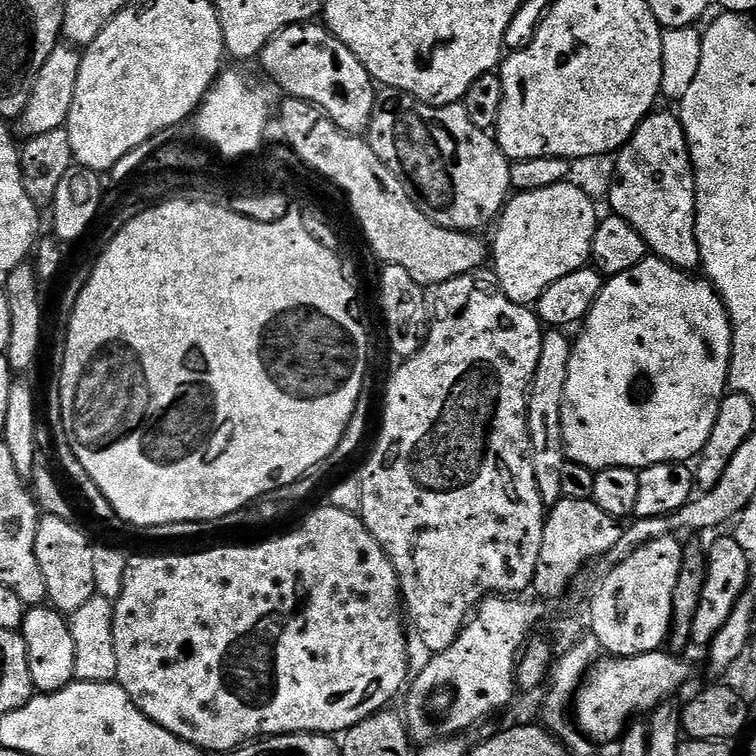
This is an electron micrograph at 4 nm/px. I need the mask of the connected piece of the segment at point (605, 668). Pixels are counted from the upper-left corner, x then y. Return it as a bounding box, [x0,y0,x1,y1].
[574,651,688,745]

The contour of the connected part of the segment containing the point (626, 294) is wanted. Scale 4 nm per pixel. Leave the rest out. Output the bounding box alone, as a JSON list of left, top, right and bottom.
[562,254,732,470]

